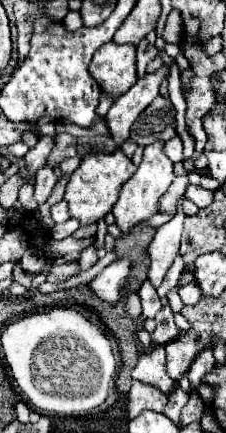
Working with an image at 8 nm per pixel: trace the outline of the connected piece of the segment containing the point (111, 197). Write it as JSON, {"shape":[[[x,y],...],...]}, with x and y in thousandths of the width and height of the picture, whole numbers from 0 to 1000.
{"shape":[[[518,344],[491,358],[376,358],[341,395],[314,400],[296,436],[288,436],[288,464],[305,469],[305,492],[323,506],[341,506],[358,520],[429,515],[456,497],[491,487],[491,478],[518,464],[535,427],[597,400],[597,381],[571,363],[544,358],[535,344]]]}

